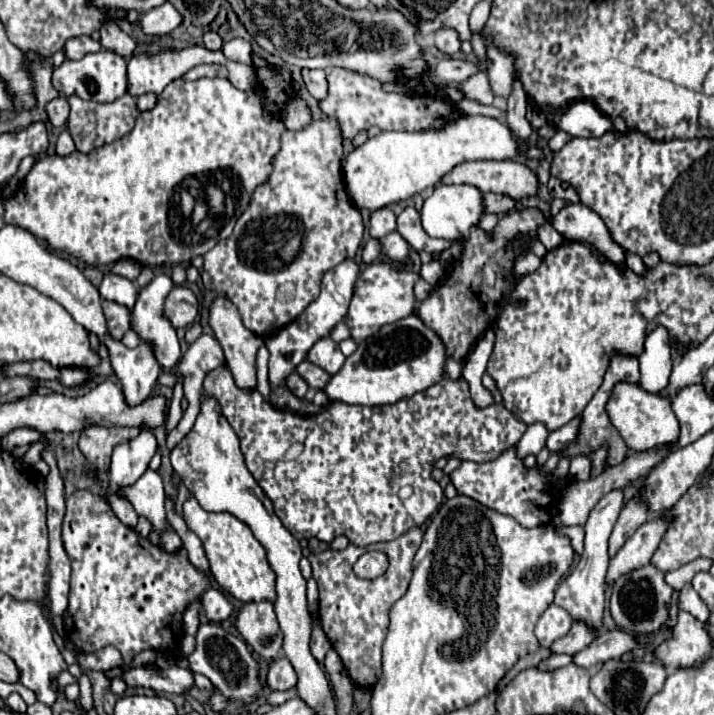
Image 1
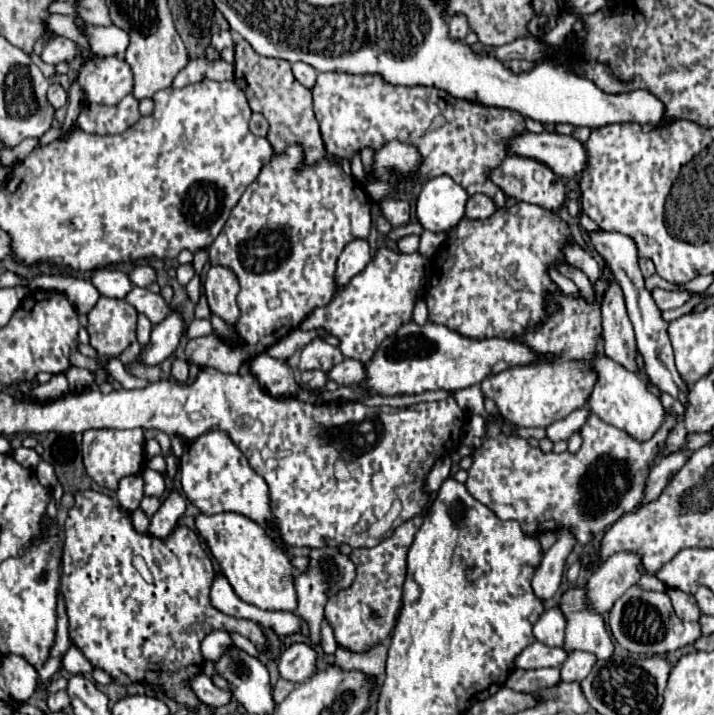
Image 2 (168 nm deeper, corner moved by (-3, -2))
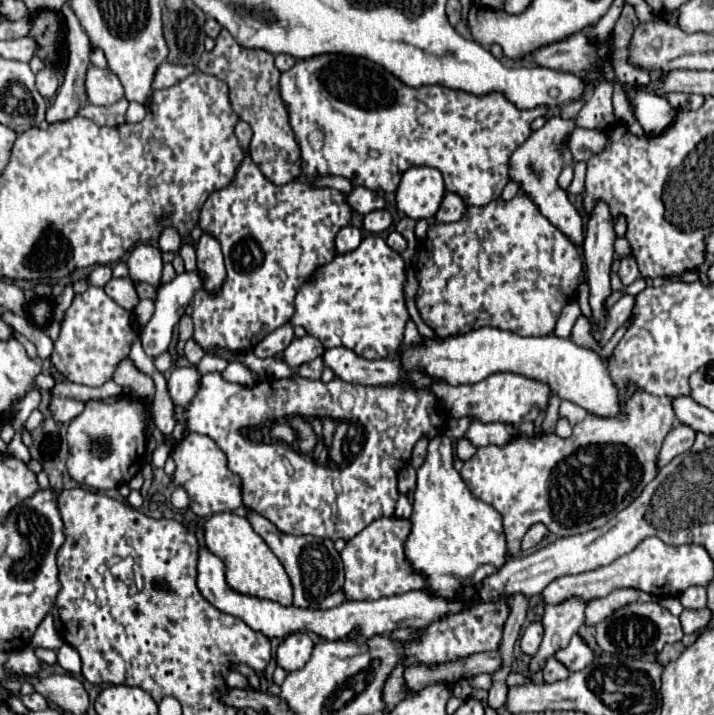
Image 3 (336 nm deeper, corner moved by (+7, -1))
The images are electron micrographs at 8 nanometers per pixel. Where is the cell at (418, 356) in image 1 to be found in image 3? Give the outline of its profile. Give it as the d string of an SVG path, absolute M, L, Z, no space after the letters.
M480 327L470 333L446 337L440 341L424 339L420 347L400 347L400 353L404 355L404 371L424 371L434 379L446 381L450 385L478 383L498 371L512 371L546 383L560 399L568 399L584 407L588 413L600 417L616 417L620 413L616 387L608 375L606 363L598 357L598 353L556 335L520 337L512 331Z

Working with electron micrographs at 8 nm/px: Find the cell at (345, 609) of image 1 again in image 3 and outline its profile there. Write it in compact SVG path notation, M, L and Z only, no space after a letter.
M376 519L368 527L364 527L364 531L360 531L356 537L346 541L346 547L340 555L346 573L346 583L342 589L348 599L374 601L388 595L400 595L412 589L424 589L428 585L426 577L416 573L404 555L404 541L410 535L410 527L412 525L408 519Z

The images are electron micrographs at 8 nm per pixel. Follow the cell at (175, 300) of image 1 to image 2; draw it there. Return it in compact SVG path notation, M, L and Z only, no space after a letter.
M134 286L130 296L126 298L138 312L146 314L148 320L158 326L170 312L172 308L166 304L166 300L160 294L152 294L148 288L138 288Z

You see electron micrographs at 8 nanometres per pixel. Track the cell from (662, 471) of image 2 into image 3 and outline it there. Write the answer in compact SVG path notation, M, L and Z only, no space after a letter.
M676 423L664 439L660 459L658 459L658 467L664 467L664 463L672 461L676 455L688 451L694 443L694 437L696 437L696 431L692 427L684 425L684 423Z

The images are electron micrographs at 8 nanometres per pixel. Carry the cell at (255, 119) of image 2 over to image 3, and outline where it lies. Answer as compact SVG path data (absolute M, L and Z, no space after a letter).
M241 120L236 123L234 133L245 151L244 159L236 169L234 179L226 187L212 191L200 209L200 227L220 241L226 265L226 279L222 287L216 293L200 291L194 299L194 339L206 353L214 353L216 347L226 347L238 353L252 351L256 343L260 343L268 333L288 323L294 315L294 297L300 283L304 283L304 279L308 279L308 275L312 275L318 265L330 263L334 259L334 237L342 227L350 225L352 217L352 209L348 207L342 191L314 189L304 181L292 181L276 187L272 181L268 181L250 159L251 139L240 139L241 135L246 137L250 132L251 127L246 122Z

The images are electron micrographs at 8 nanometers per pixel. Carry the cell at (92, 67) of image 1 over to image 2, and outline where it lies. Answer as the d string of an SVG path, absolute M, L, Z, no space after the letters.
M94 56L84 60L74 78L88 102L118 104L122 96L132 92L132 68L116 56Z

